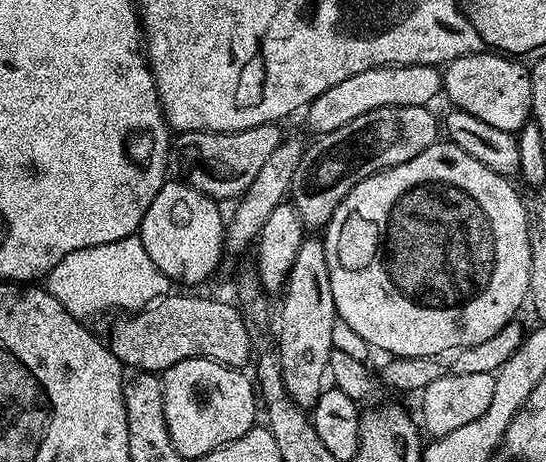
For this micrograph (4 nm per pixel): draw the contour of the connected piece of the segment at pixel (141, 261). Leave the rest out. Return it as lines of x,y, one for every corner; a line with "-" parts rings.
131,235
122,241
94,245
90,249
78,249
74,253
62,257
62,261
58,261
58,265
54,265
48,272
46,289
70,314
84,321
87,320
87,315
100,315
103,311
120,311
116,313
142,311
157,299
169,294
170,289
164,285
167,280
166,276
154,265
154,261
150,261
150,253
146,253
139,237

